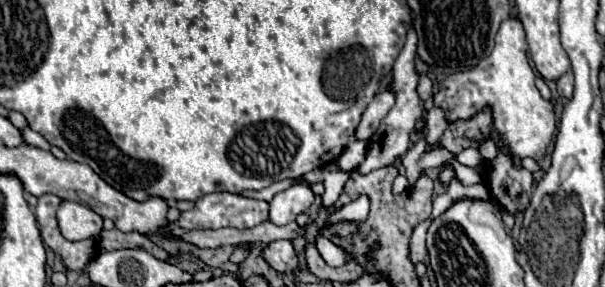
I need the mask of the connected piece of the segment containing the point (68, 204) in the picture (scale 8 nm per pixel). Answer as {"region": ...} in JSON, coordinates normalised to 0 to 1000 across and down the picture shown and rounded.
{"region":[[[104,700],[98,714],[94,777],[111,840],[157,833],[170,791],[170,763],[157,735],[124,700]]]}

